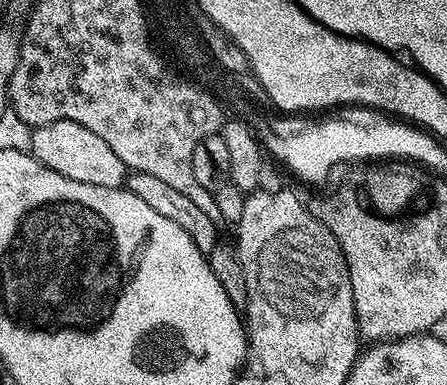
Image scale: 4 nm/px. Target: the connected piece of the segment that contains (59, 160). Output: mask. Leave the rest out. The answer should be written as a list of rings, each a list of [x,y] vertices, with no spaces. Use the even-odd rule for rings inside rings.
[[[64,120],[63,122],[51,122],[47,126],[34,128],[29,152],[43,166],[55,170],[55,174],[63,174],[63,178],[71,178],[75,182],[87,182],[87,186],[120,188],[127,180],[127,169],[119,158],[119,154],[115,154],[115,150],[111,150],[111,146],[107,146],[107,142],[103,142],[103,138],[99,138],[99,134],[87,130],[87,126],[79,126],[79,122]]]

